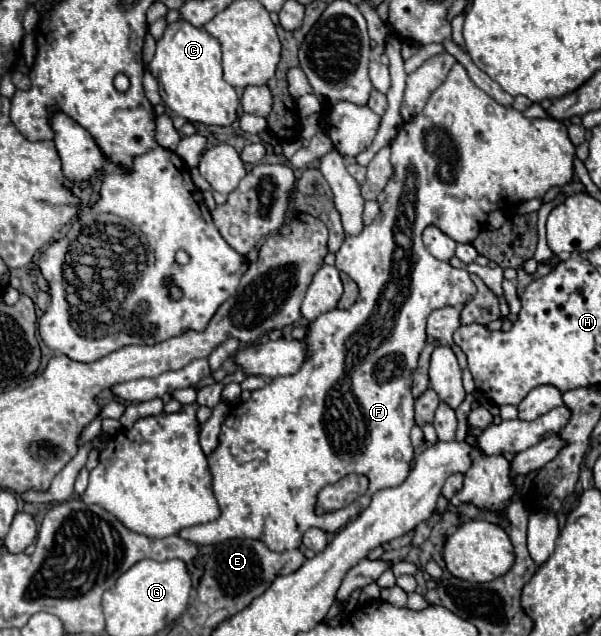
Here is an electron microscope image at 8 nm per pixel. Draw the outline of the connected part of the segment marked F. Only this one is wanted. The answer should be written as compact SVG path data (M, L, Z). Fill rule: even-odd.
M456 63L450 69L446 81L436 91L432 91L432 95L426 101L426 107L422 109L422 113L416 115L412 121L404 123L398 129L398 135L396 135L396 139L392 143L392 159L390 159L392 167L394 167L394 175L388 181L386 189L378 195L378 203L380 203L378 217L372 221L372 225L364 227L364 231L360 235L356 235L356 237L348 235L344 239L340 251L336 253L336 269L348 273L356 281L356 285L360 289L360 297L356 299L356 303L350 309L346 309L346 311L328 311L328 313L320 315L320 319L310 323L308 337L304 339L308 343L310 351L308 351L306 363L302 365L302 369L298 373L288 375L288 377L274 377L266 387L262 387L258 391L252 391L252 397L248 401L236 405L230 411L230 415L224 419L220 435L218 435L218 447L208 455L208 469L210 469L210 475L212 475L212 491L214 491L214 497L218 499L218 505L220 505L222 513L220 513L220 517L216 521L210 521L210 523L204 523L204 525L198 525L198 527L190 527L184 533L184 539L192 541L196 545L216 545L216 543L222 543L224 539L236 539L236 537L258 539L258 541L266 543L272 551L282 553L282 551L300 547L302 545L302 535L310 527L318 527L318 529L322 529L326 533L336 533L352 517L360 515L360 511L364 511L364 507L368 507L370 497L376 491L400 485L408 477L410 463L412 463L412 457L414 457L414 449L412 449L412 443L410 443L410 429L414 427L414 413L412 413L412 409L404 409L404 415L402 415L400 405L402 405L404 395L410 393L412 373L416 369L420 351L426 345L426 319L434 309L448 307L448 305L458 307L458 305L468 303L472 299L472 295L476 295L476 287L474 287L468 271L454 269L450 263L438 261L426 251L426 247L422 245L422 231L428 225L435 225L457 243L472 243L476 239L476 235L480 233L480 221L482 221L482 227L484 227L490 211L502 209L502 207L512 207L512 205L518 205L518 203L528 201L528 199L542 199L548 189L570 183L572 177L574 177L572 159L574 159L574 145L570 143L568 133L566 133L566 125L562 121L556 121L556 119L532 119L530 121L528 117L524 117L514 107L504 107L504 105L496 103L490 95L486 95L480 87L474 85L474 81L468 77L464 65ZM348 473L366 475L368 481L370 481L368 491L362 497L358 497L354 501L354 505L346 505L344 509L328 511L328 513L318 515L316 513L316 503L318 503L318 493L322 491L322 487L334 485L336 481L340 481Z

